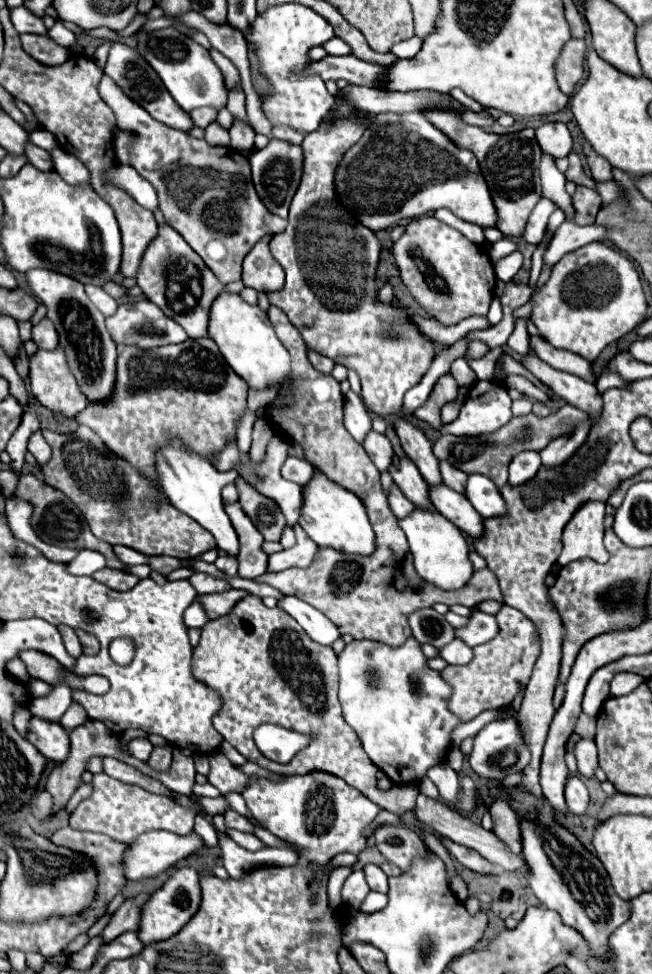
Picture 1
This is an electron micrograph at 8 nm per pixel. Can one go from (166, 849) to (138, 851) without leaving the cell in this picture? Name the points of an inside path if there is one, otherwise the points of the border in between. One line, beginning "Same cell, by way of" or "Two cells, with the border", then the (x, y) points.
Same cell, by way of (162, 846)

